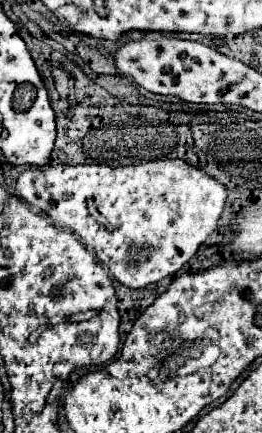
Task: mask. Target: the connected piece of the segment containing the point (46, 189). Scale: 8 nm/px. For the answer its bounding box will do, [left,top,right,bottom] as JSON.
[17,159,227,289]

